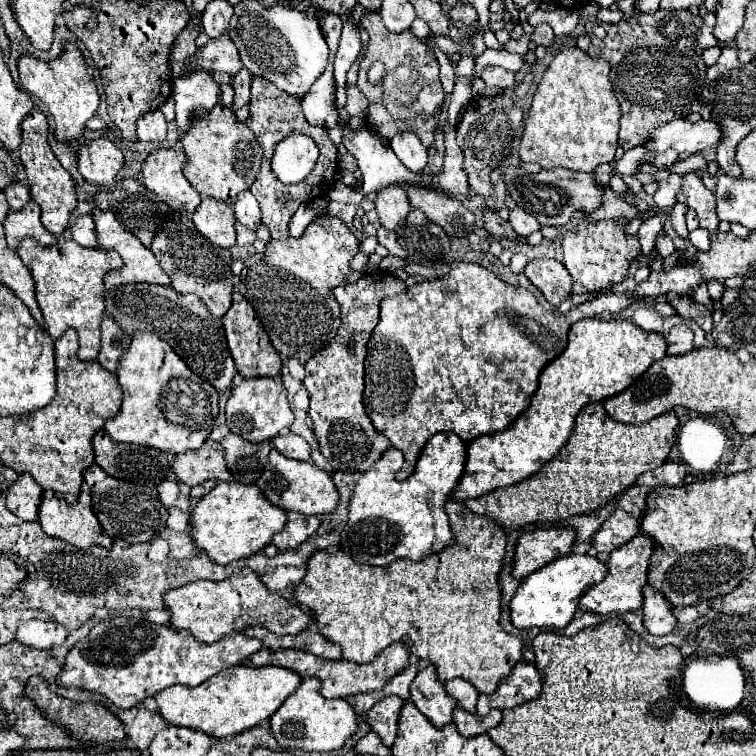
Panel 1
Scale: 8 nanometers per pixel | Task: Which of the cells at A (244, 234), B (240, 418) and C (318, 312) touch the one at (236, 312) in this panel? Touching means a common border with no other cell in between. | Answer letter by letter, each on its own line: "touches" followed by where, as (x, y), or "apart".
A: apart
B: touches (261, 376)
C: touches (260, 321)

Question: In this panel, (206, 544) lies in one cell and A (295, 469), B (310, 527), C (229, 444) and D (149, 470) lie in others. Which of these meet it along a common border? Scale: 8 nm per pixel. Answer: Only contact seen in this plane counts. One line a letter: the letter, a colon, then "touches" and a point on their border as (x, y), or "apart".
A: touches (268, 499)
B: touches (282, 529)
C: touches (242, 482)
D: apart

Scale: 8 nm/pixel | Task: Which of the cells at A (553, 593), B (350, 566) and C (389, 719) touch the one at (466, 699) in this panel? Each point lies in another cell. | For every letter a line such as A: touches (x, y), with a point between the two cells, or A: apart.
A: apart
B: touches (464, 680)
C: apart

